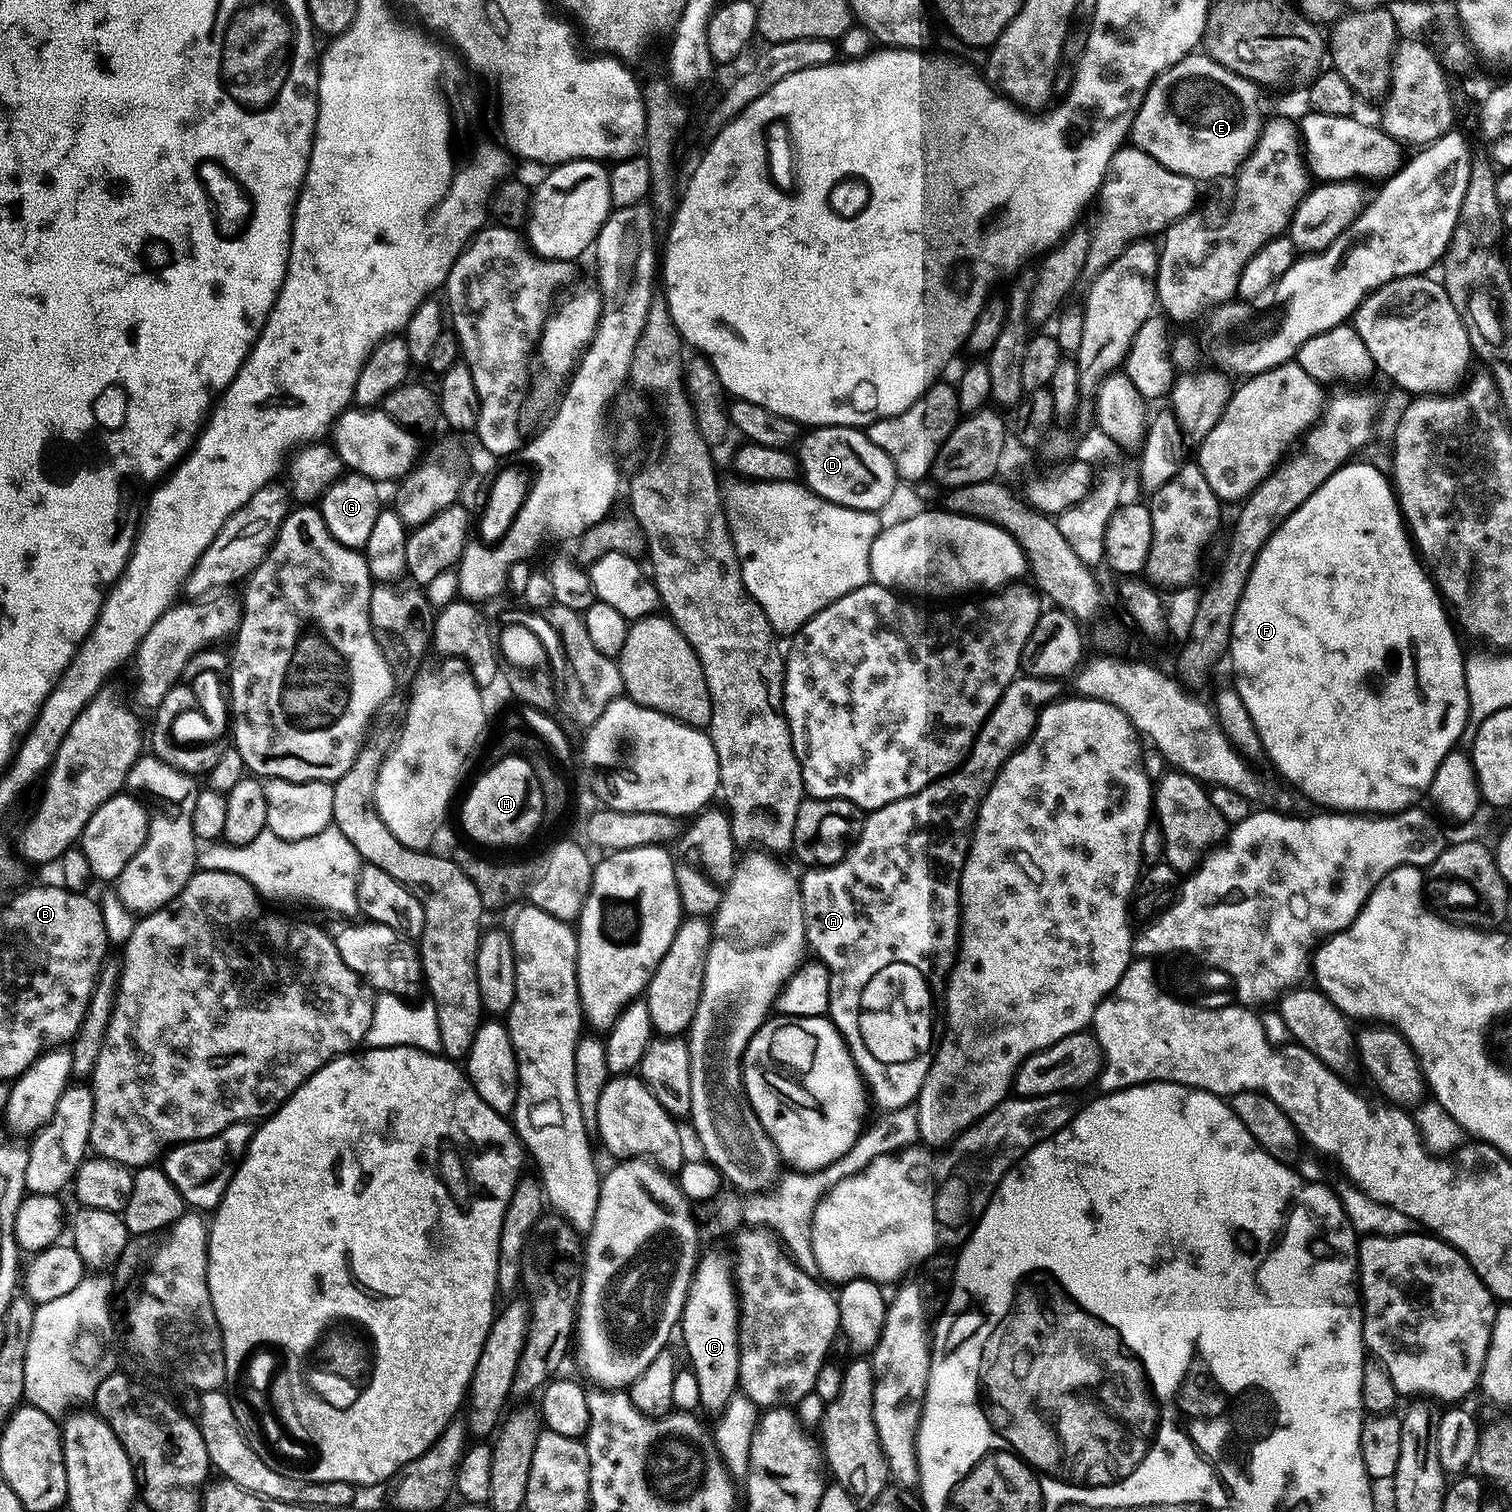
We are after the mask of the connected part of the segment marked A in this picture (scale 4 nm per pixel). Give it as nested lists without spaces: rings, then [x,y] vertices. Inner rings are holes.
[[[1021,674],[1006,686],[1002,698],[994,706],[994,710],[986,718],[986,722],[978,730],[972,748],[964,757],[963,762],[940,780],[935,780],[930,786],[923,788],[918,794],[902,798],[898,802],[890,802],[881,808],[871,809],[867,813],[864,828],[860,837],[856,839],[847,856],[836,864],[827,866],[812,866],[803,877],[799,877],[800,893],[802,894],[802,910],[804,911],[804,938],[810,952],[817,956],[819,963],[828,970],[830,994],[828,995],[827,1015],[832,1025],[840,1031],[844,1045],[850,1050],[852,1061],[860,1071],[860,1079],[867,1085],[866,1092],[871,1103],[880,1107],[881,1113],[894,1112],[899,1108],[909,1107],[922,1090],[922,1082],[930,1070],[932,1060],[936,1056],[938,1047],[938,1029],[942,1024],[942,1005],[944,989],[948,983],[948,974],[956,962],[956,953],[960,942],[960,879],[962,866],[968,857],[968,848],[972,845],[972,829],[976,827],[976,815],[984,795],[990,790],[994,778],[1002,770],[1002,766],[1010,757],[1022,747],[1030,738],[1034,726],[1040,717],[1040,711],[1053,700],[1061,699],[1061,685],[1055,680],[1044,680],[1041,676]]]

